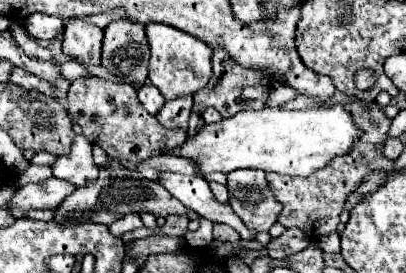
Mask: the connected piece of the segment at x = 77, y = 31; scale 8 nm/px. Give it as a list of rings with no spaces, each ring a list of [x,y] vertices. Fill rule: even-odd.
[[[73,20],[63,32],[61,50],[65,56],[83,64],[101,64],[103,30],[83,20]]]

